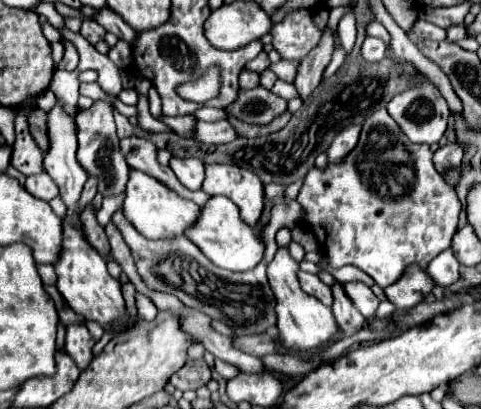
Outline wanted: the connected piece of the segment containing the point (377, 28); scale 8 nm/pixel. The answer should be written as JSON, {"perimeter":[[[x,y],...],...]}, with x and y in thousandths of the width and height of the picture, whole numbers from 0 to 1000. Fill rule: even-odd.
{"perimeter":[[[771,51],[771,56],[763,61],[763,90],[792,90],[796,100],[805,100],[805,115],[809,115],[809,105],[813,105],[813,86],[809,86],[805,71],[800,71],[792,56],[784,56],[784,51]]]}

